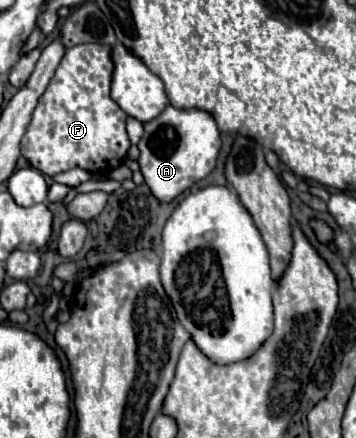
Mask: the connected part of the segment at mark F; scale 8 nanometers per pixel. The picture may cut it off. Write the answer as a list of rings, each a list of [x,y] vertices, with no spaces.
[[[73,46],[65,52],[21,140],[21,156],[29,160],[35,170],[47,176],[71,168],[83,168],[91,174],[109,174],[125,162],[131,146],[125,132],[127,114],[109,96],[111,70],[109,46]]]

